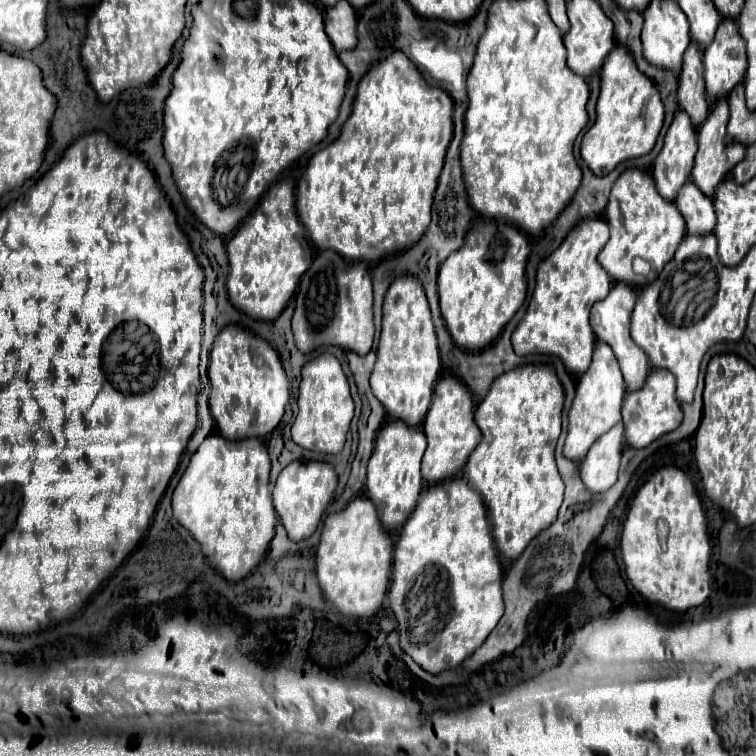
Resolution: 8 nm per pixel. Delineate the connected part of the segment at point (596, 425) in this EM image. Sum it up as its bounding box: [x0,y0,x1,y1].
[563,343,625,463]

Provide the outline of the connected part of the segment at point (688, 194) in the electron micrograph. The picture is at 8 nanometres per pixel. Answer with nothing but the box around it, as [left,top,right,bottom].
[675,183,715,235]

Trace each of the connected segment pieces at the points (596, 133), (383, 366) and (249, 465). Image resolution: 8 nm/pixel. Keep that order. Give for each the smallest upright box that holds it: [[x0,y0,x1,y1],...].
[[581,47,665,175],[371,277,441,427],[173,435,275,583]]

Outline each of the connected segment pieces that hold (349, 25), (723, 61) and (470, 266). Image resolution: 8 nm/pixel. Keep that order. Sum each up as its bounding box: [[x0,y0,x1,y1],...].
[[325,3,357,53],[703,19,747,101],[439,221,529,351]]

